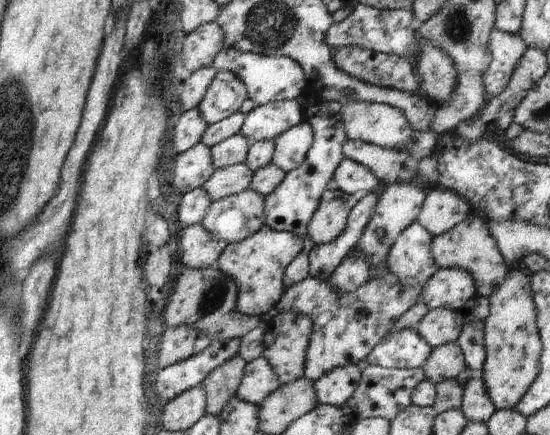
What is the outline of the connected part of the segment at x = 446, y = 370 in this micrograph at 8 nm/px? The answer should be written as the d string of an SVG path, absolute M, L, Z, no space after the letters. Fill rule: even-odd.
M457 342L433 348L426 363L422 365L424 375L426 375L425 379L429 379L435 384L458 379L466 367L464 355Z

